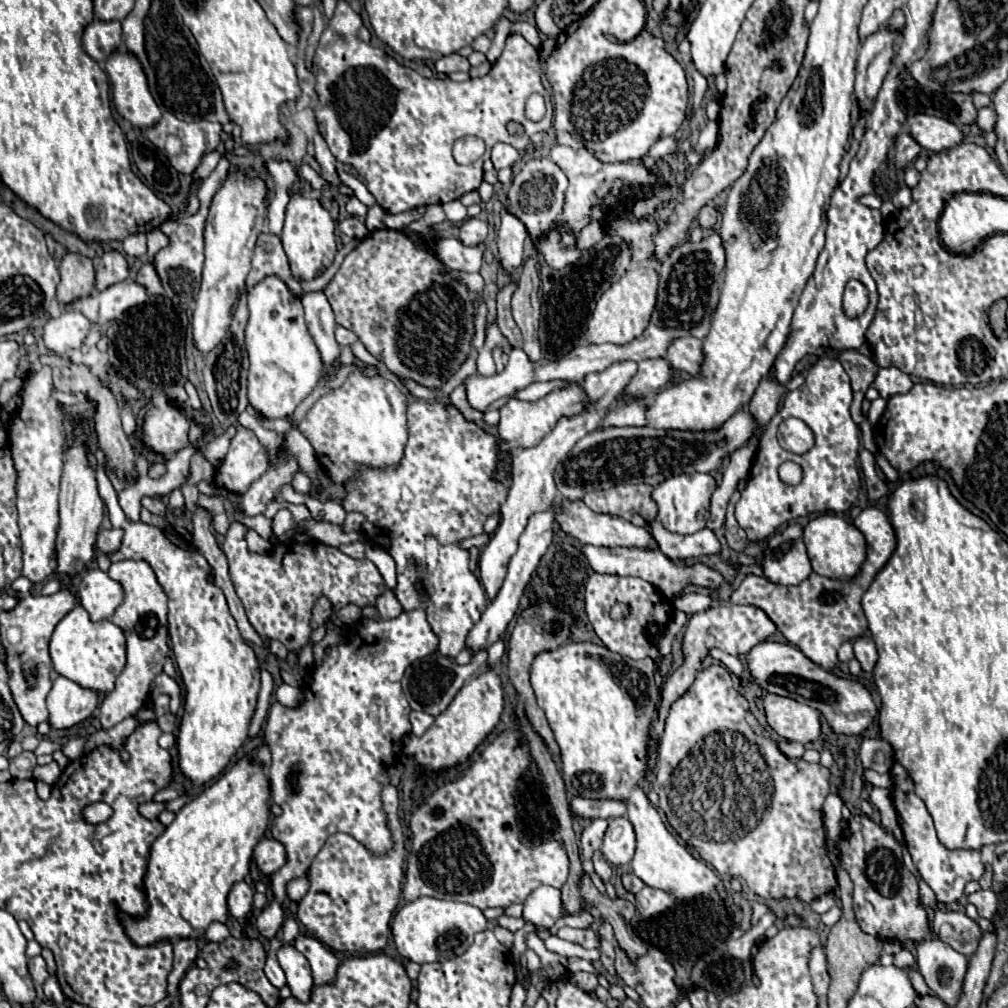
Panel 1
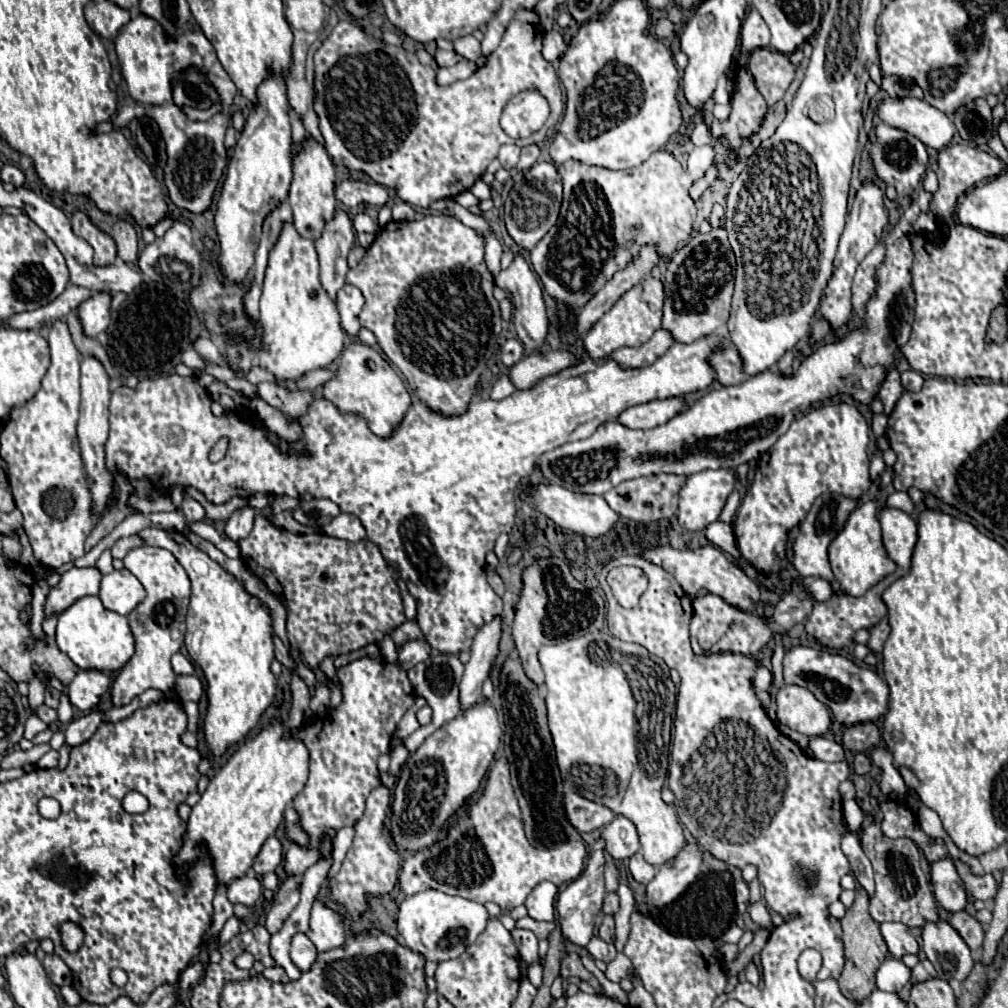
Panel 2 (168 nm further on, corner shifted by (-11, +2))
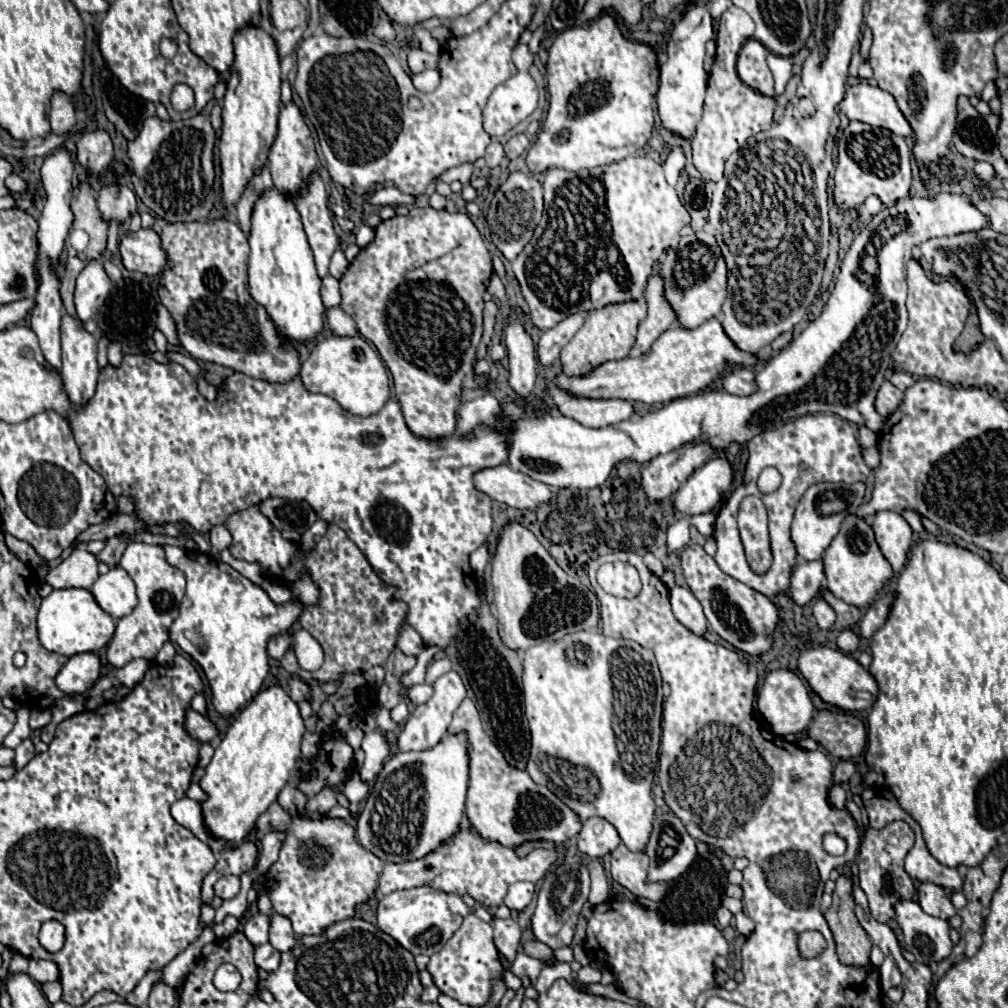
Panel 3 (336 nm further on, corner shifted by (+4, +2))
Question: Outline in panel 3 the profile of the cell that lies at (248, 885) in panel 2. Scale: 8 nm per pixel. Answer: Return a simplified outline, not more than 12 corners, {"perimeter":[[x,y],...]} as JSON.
{"perimeter":[[222,876],[214,884],[216,896],[234,898],[240,890],[238,876]]}

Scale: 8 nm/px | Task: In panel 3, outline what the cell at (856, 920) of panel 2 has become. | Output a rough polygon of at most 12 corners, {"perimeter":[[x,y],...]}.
{"perimeter":[[840,874],[824,912],[842,964],[870,964],[872,940]]}

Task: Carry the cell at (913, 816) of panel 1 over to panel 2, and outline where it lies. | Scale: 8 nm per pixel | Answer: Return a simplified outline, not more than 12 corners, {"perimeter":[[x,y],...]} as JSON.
{"perimeter":[[951,858],[931,862],[939,906],[965,908],[967,890]]}

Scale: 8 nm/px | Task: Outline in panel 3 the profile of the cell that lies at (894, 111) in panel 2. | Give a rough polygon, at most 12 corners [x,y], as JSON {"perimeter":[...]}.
{"perimeter":[[846,84],[838,110],[848,120],[912,136],[892,94]]}

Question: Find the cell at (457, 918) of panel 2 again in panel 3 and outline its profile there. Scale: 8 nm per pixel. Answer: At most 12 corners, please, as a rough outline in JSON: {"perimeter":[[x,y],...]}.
{"perimeter":[[422,886],[378,900],[378,928],[414,956],[444,948],[472,909]]}

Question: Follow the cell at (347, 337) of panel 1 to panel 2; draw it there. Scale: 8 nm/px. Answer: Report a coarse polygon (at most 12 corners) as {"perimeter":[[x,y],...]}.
{"perimeter":[[345,284],[337,292],[337,312],[349,336],[359,334],[357,314],[363,294]]}

